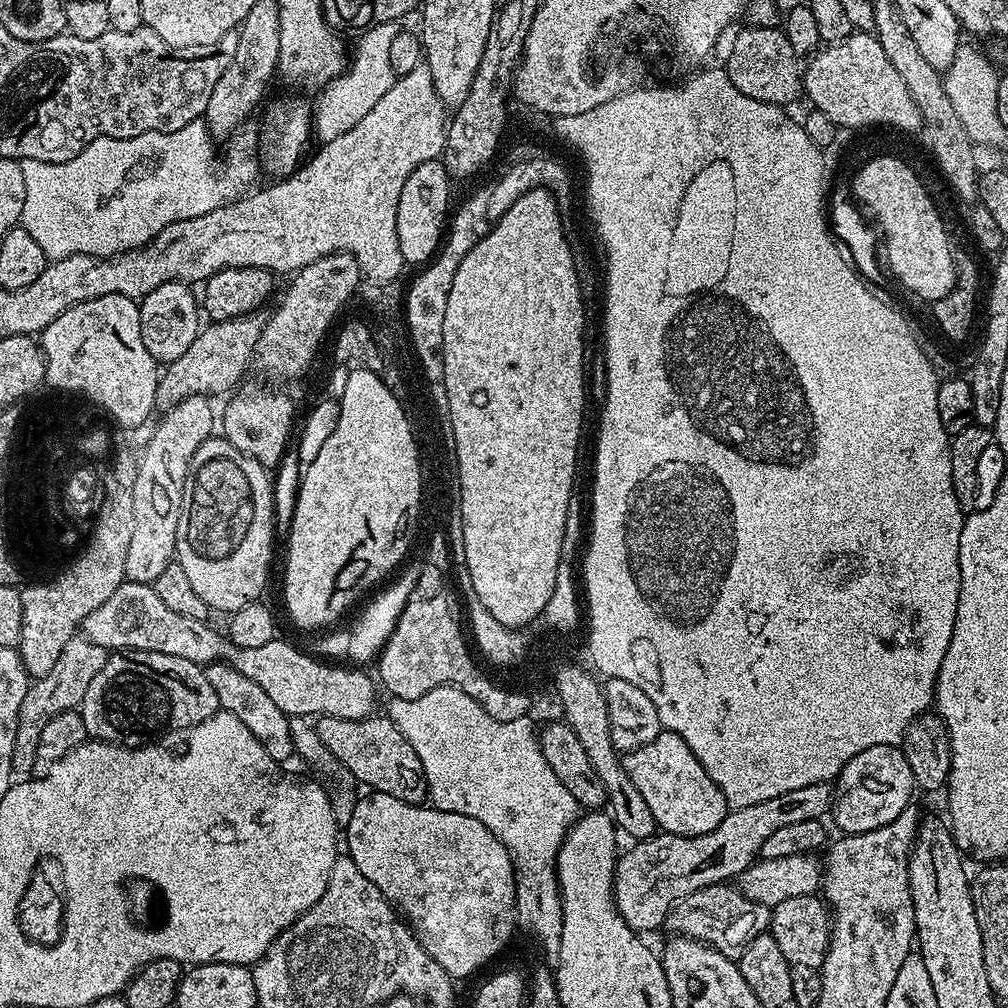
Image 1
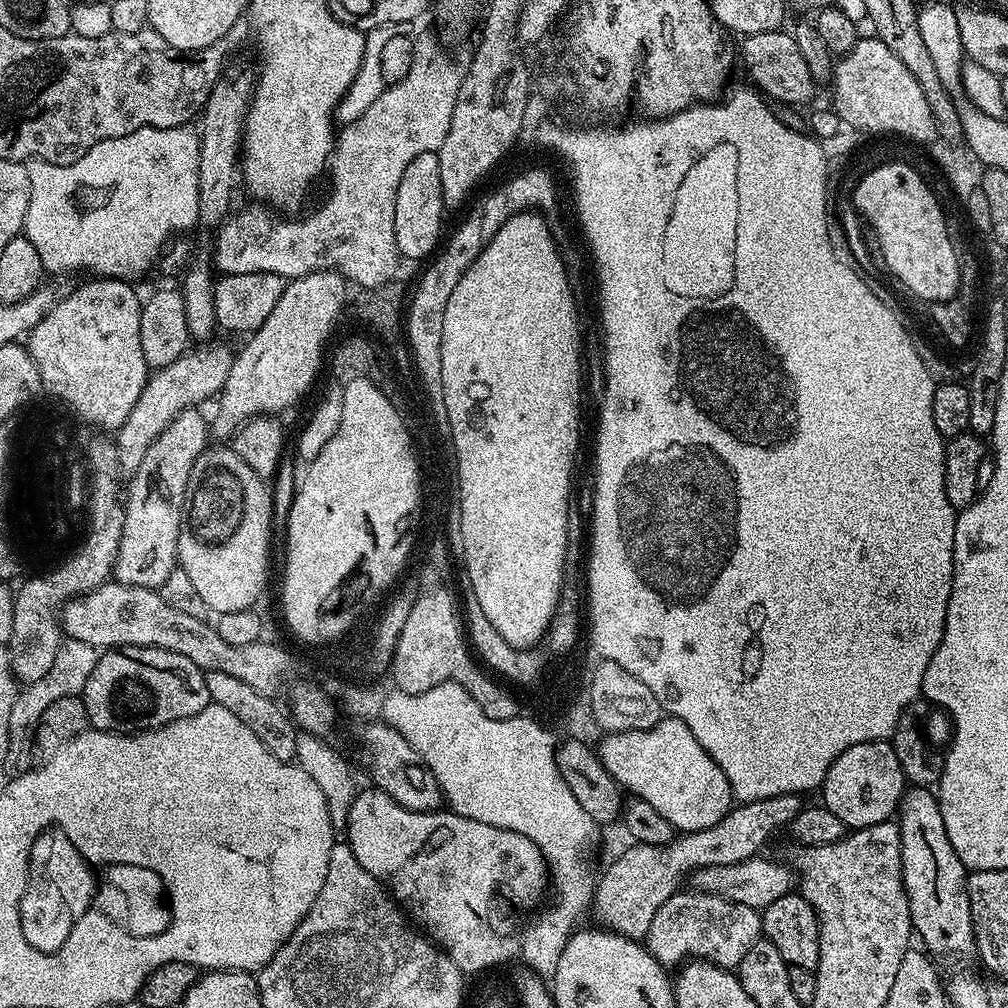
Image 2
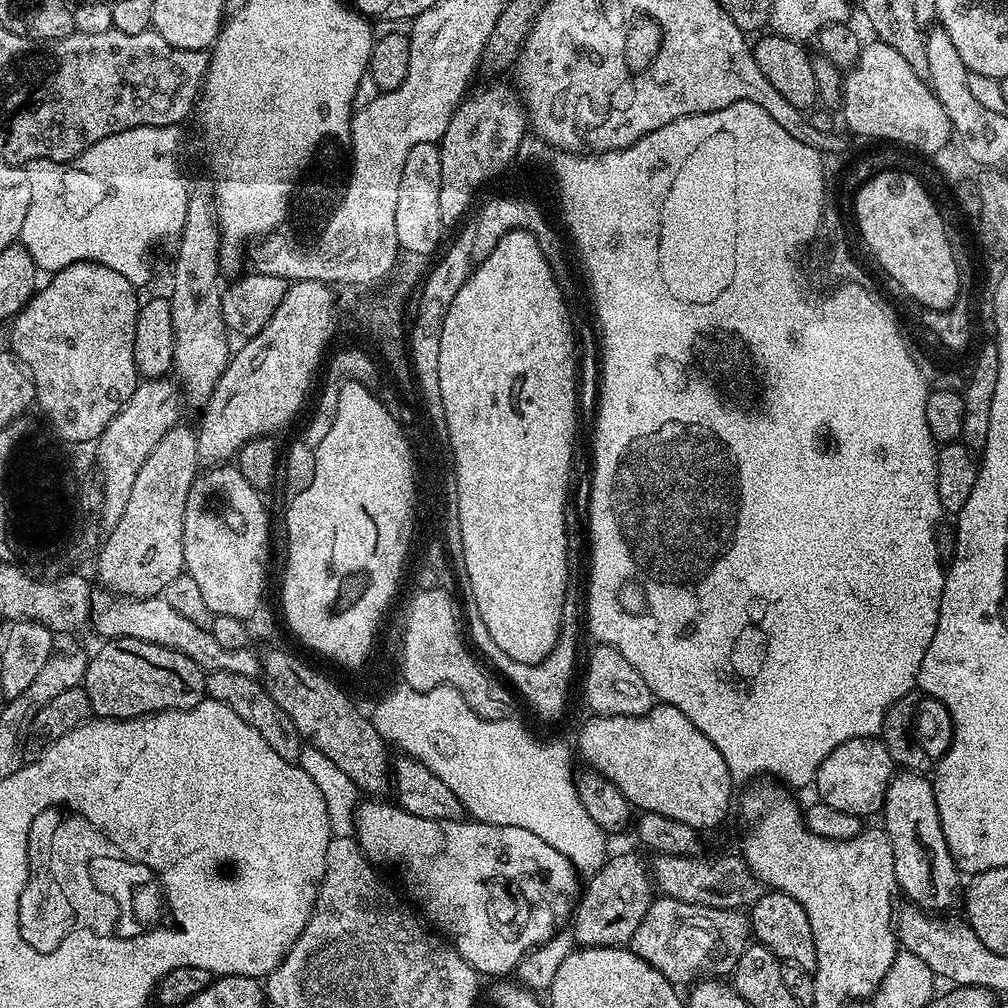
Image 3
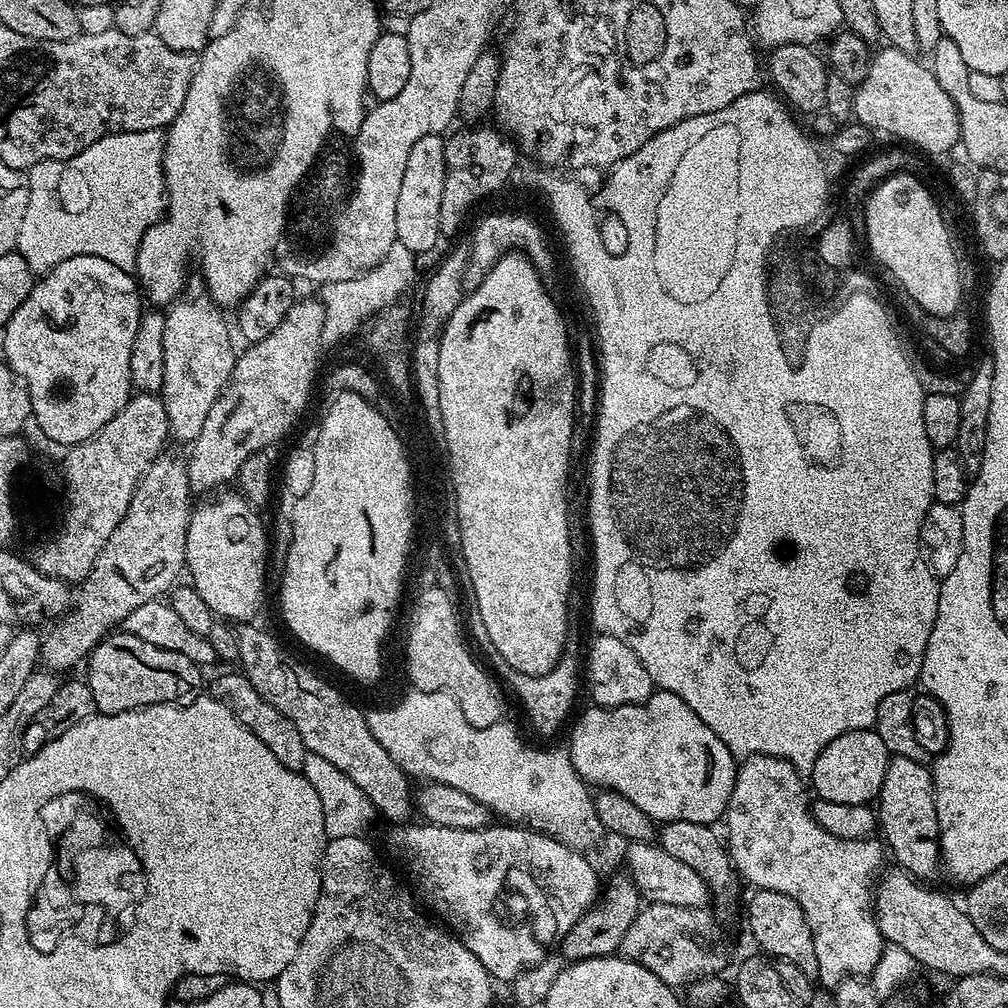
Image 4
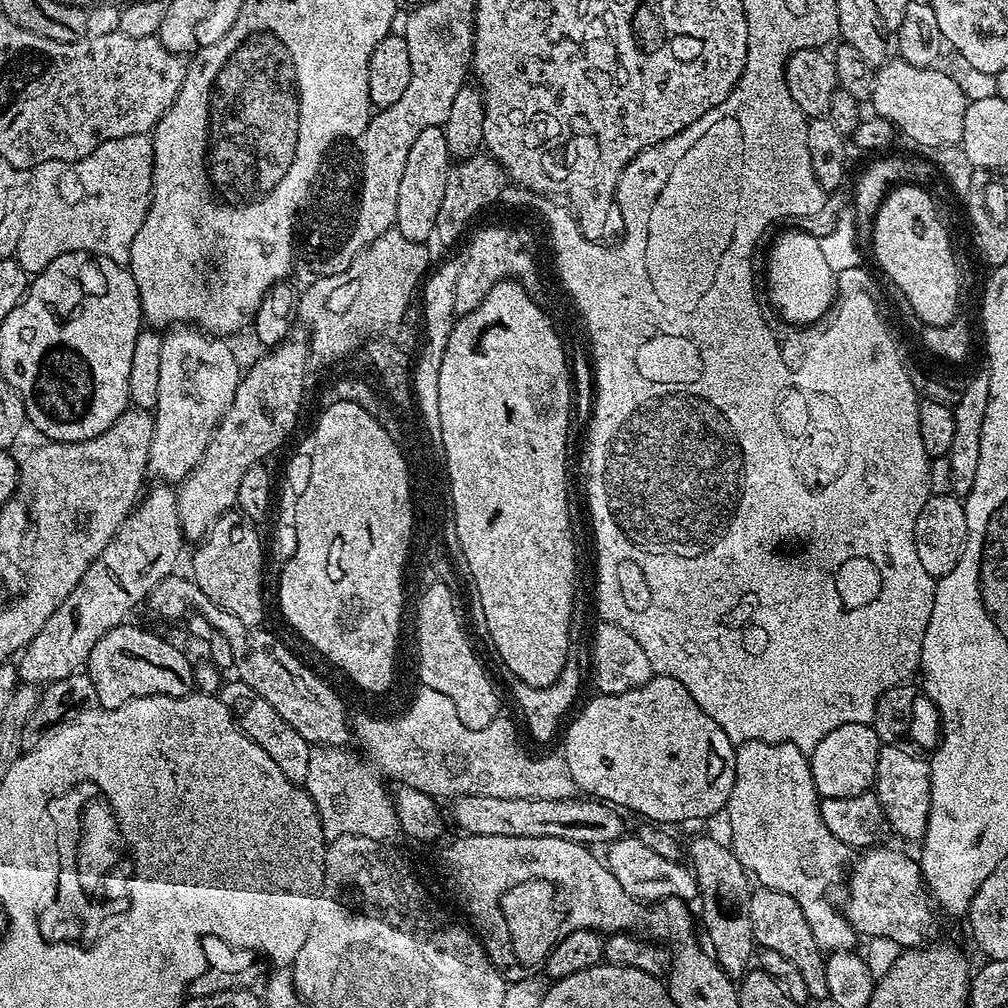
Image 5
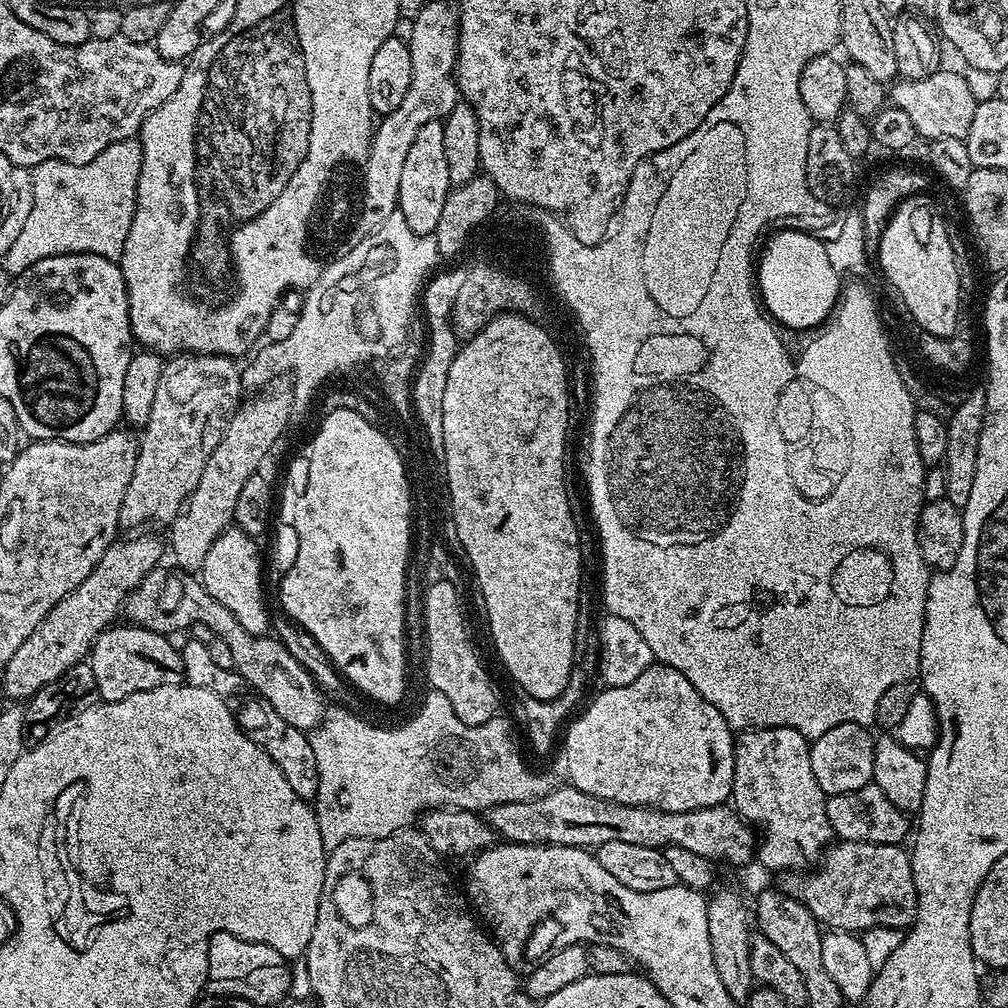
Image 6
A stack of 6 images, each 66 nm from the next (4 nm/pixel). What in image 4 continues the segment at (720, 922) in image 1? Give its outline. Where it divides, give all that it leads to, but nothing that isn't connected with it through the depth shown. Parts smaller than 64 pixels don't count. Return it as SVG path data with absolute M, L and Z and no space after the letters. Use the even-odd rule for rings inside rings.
M645 903L630 930L622 934L619 955L638 962L638 966L646 966L654 978L662 978L674 990L699 978L715 977L728 964L728 940L715 918L708 908Z

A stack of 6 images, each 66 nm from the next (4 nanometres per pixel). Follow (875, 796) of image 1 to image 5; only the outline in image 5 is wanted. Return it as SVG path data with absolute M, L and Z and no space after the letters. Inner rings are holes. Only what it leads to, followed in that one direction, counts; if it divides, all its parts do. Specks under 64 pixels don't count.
M850 722L838 726L838 730L830 730L810 754L817 794L821 798L854 798L854 794L869 791L876 782L881 747L882 741L871 724Z

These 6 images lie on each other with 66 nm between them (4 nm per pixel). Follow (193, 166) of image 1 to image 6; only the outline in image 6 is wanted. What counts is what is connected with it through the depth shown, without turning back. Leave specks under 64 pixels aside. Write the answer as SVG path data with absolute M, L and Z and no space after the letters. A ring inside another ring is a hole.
M136 138L106 146L98 158L85 164L47 160L31 169L30 218L2 258L8 275L19 278L34 262L64 252L89 252L119 261L134 218L141 170L142 146Z

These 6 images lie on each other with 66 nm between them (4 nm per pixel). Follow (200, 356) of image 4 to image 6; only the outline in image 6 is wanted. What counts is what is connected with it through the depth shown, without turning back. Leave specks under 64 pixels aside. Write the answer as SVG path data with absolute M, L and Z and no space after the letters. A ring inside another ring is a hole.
M199 352L176 354L165 363L162 378L158 378L158 390L154 393L154 406L150 410L150 418L142 426L144 437L139 437L138 458L134 466L134 474L130 478L130 486L126 488L126 498L122 498L120 511L121 529L140 530L143 524L171 525L184 507L184 501L198 486L198 478L202 478L202 470L206 470L206 462L210 462L210 454L224 437L224 431L237 408L242 403L241 369L236 368L237 361L230 356L205 356Z

